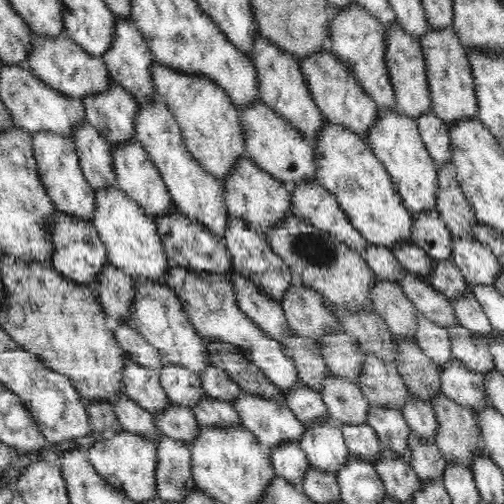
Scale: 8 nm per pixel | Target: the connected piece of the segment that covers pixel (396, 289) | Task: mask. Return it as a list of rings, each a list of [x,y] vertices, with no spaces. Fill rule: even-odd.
[[[380,279],[370,291],[375,311],[382,317],[393,334],[403,334],[415,341],[419,324],[419,311],[404,295],[400,284]]]

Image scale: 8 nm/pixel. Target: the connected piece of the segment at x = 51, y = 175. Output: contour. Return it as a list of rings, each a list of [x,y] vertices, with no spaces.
[[[34,132],[32,133],[32,150],[36,157],[36,171],[56,210],[92,223],[92,216],[96,210],[96,193],[84,177],[72,138],[53,132]]]

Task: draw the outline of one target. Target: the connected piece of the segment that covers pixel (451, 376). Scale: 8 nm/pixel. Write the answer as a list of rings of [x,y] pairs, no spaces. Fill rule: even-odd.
[[[452,356],[452,362],[446,364],[446,368],[441,368],[440,379],[443,393],[460,406],[472,410],[474,414],[490,406],[484,377],[470,371],[456,357]]]

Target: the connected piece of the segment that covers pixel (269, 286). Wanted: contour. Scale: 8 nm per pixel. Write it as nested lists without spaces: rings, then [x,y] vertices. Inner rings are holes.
[[[231,215],[228,216],[226,232],[222,236],[228,252],[233,259],[233,266],[238,273],[249,279],[254,285],[269,298],[282,301],[284,294],[292,285],[292,270],[285,264],[280,256],[277,256],[269,247],[268,241],[263,236],[257,235],[252,229]]]

